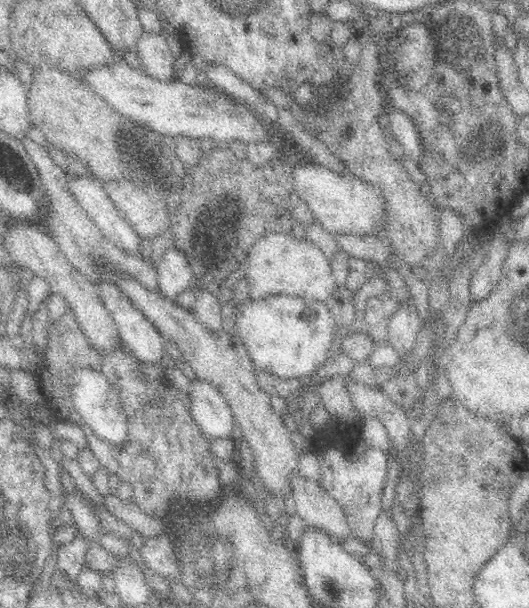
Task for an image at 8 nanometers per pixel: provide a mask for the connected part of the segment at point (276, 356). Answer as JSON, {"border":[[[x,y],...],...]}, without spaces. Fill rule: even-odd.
{"border":[[[271,296],[265,300],[249,300],[243,308],[236,308],[236,317],[233,336],[239,337],[250,354],[252,363],[257,368],[263,368],[280,379],[303,378],[311,372],[317,372],[327,358],[333,356],[330,353],[331,346],[335,342],[335,329],[338,326],[334,316],[331,316],[329,308],[321,302],[317,308],[313,308],[315,316],[313,322],[303,322],[303,314],[307,312],[305,302],[289,296]]]}

